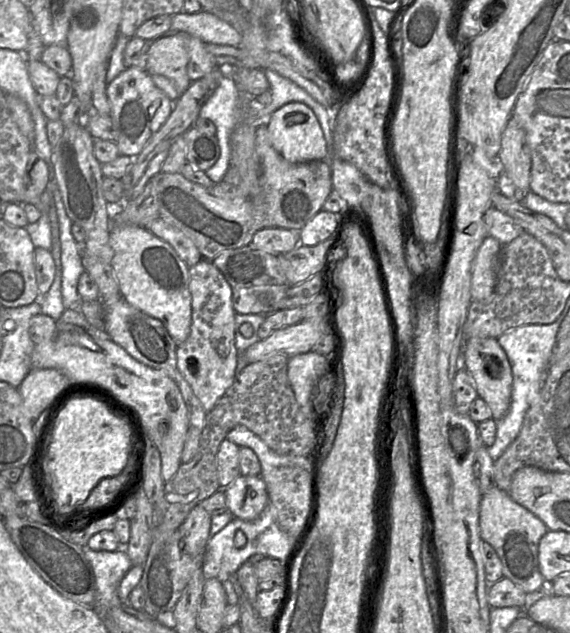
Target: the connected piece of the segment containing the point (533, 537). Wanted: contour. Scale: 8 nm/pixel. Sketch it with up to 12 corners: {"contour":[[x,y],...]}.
{"contour":[[498,486],[482,494],[482,540],[526,594],[545,580],[547,526]]}

